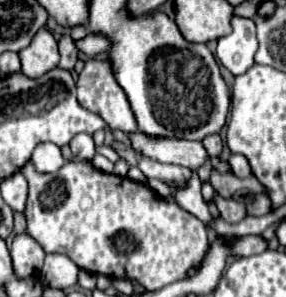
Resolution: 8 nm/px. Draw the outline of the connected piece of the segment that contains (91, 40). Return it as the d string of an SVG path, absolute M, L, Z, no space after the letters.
M89 33L83 39L75 41L75 45L77 45L79 51L87 53L89 57L95 57L99 53L107 53L109 51L109 39L103 37L103 35L93 35L93 33Z

